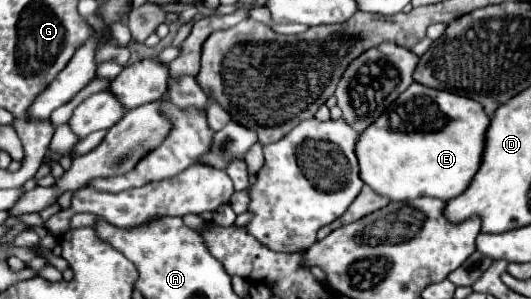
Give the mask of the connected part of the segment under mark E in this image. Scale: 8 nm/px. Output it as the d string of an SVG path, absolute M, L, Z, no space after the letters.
M412 83L356 143L360 177L390 201L436 197L448 201L460 195L480 167L484 133L490 117L482 105L448 91Z

